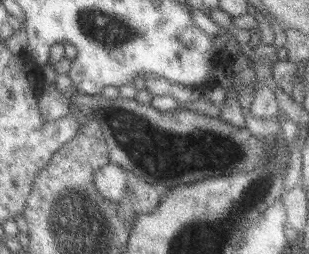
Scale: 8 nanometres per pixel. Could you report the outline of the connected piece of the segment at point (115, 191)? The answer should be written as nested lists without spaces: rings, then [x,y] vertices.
[[[111,162],[96,170],[92,178],[97,192],[108,201],[126,199],[126,182],[126,172]]]

